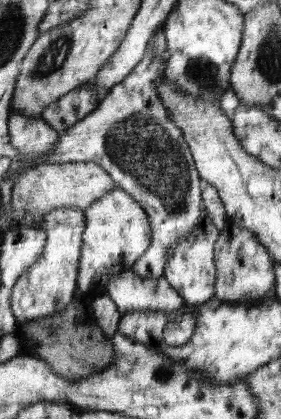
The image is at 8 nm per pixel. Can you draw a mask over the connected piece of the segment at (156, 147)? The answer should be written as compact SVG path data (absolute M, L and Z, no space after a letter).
M162 26L162 31L158 31L153 38L151 43L147 43L147 49L144 53L143 59L133 68L133 71L127 76L126 79L122 80L121 83L115 84L106 96L104 100L96 107L88 116L85 116L82 120L79 120L72 128L69 128L66 131L66 134L58 137L56 144L43 156L43 158L33 158L29 160L25 154L21 154L22 165L21 167L8 179L4 181L14 181L22 176L26 171L33 169L36 165L48 164L60 164L60 163L77 163L77 162L93 162L101 166L111 177L112 180L120 187L122 190L125 190L134 200L137 200L140 203L140 206L146 211L146 214L149 216L149 223L151 226L151 243L149 248L146 249L146 252L133 264L132 270L142 278L158 278L162 277L164 274L164 267L166 264L167 250L173 245L183 240L183 238L188 238L195 229L195 226L202 220L205 216L203 210L203 203L201 200L201 191L200 191L200 180L199 172L196 170L195 162L193 161L193 156L191 155L191 150L189 149L188 143L183 137L183 132L174 124L174 121L170 118L167 113L167 108L164 107L162 100L160 100L159 95L159 86L161 85L161 76L165 72L165 55L167 55L167 44L165 32L163 31L164 26Z

